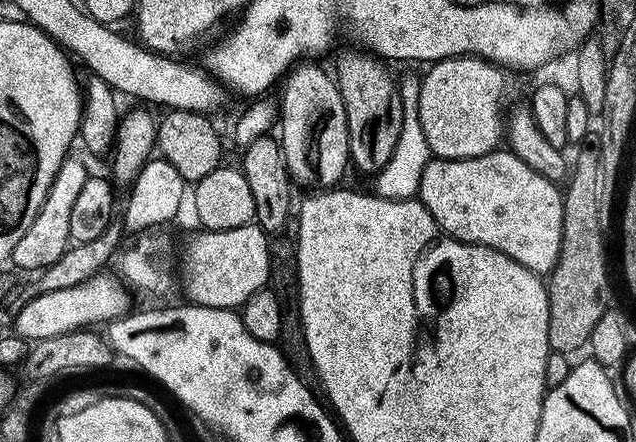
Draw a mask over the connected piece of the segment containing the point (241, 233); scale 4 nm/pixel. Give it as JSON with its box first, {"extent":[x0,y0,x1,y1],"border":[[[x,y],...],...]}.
{"extent":[183,222,271,309],"border":[[[249,222],[243,227],[225,229],[224,231],[200,230],[187,243],[187,252],[183,255],[183,279],[187,282],[187,295],[192,304],[200,307],[225,307],[239,309],[253,293],[264,290],[271,278],[271,243],[269,235]]]}

